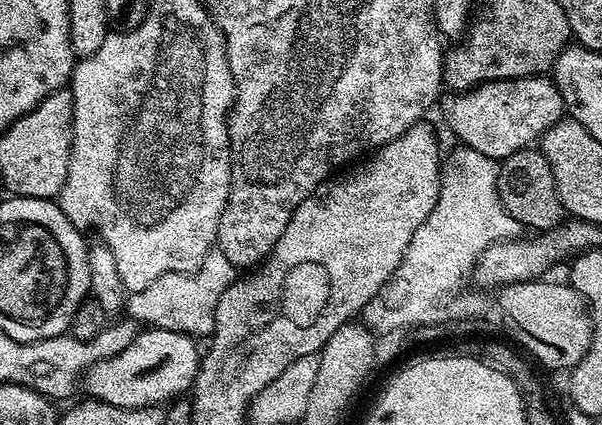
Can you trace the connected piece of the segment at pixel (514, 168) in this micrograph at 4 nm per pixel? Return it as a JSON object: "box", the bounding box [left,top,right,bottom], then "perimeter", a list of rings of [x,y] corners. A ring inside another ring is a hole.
{"box":[498,146,564,230],"perimeter":[[[534,146],[522,148],[516,154],[512,154],[498,166],[498,193],[500,202],[516,222],[520,222],[526,230],[549,230],[558,227],[564,220],[564,209],[560,202],[560,194],[556,186],[556,178],[552,174],[552,166],[548,166],[548,158]]]}

